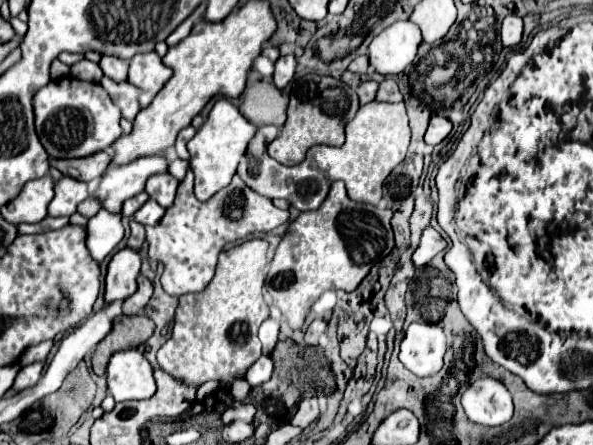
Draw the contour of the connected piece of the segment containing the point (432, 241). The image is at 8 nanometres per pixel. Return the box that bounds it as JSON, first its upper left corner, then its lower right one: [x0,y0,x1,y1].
[413,227,445,267]

